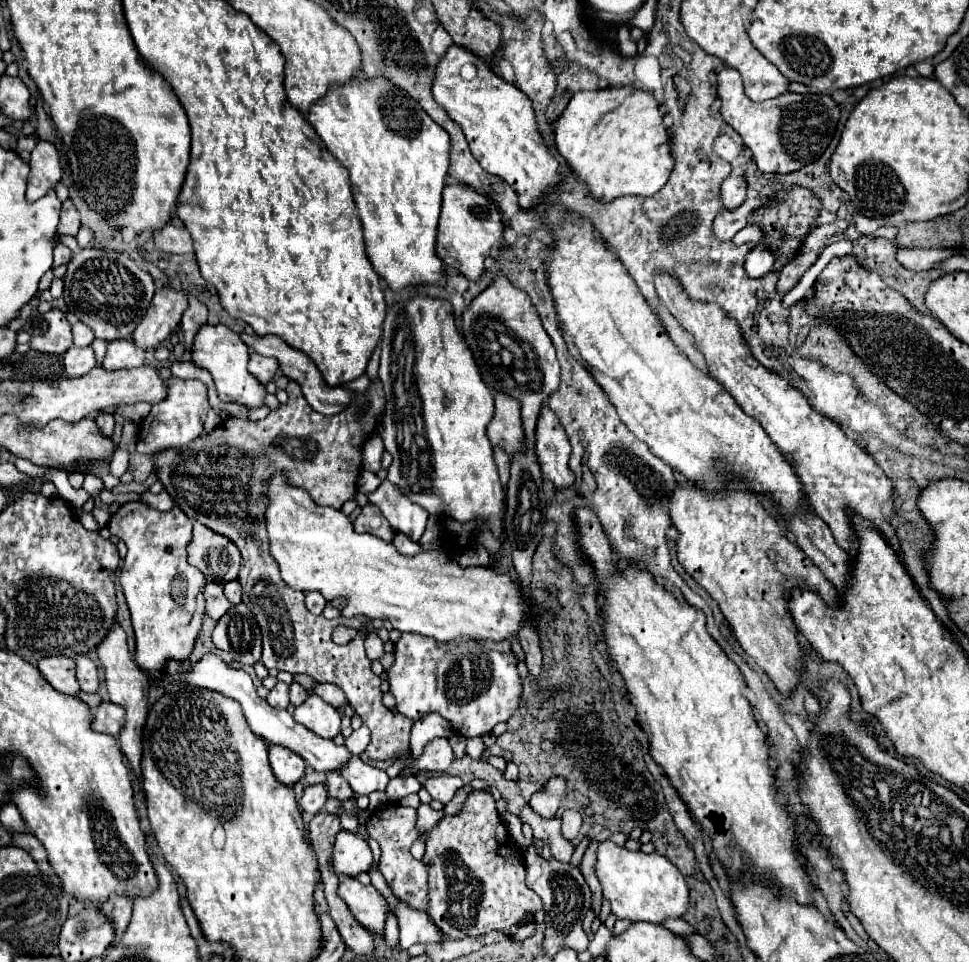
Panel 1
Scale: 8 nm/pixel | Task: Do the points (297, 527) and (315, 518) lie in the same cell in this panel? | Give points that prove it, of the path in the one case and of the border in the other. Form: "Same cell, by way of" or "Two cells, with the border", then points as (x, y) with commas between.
Same cell, by way of (306, 525)

